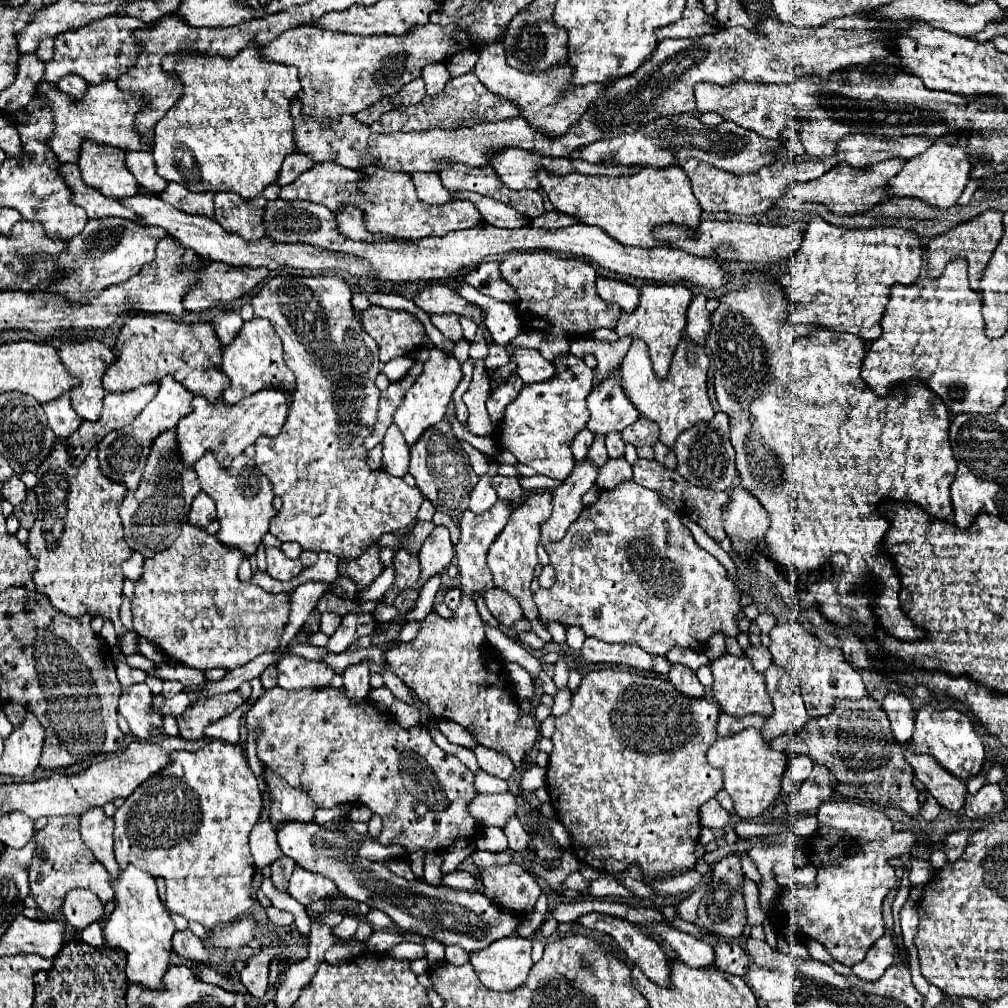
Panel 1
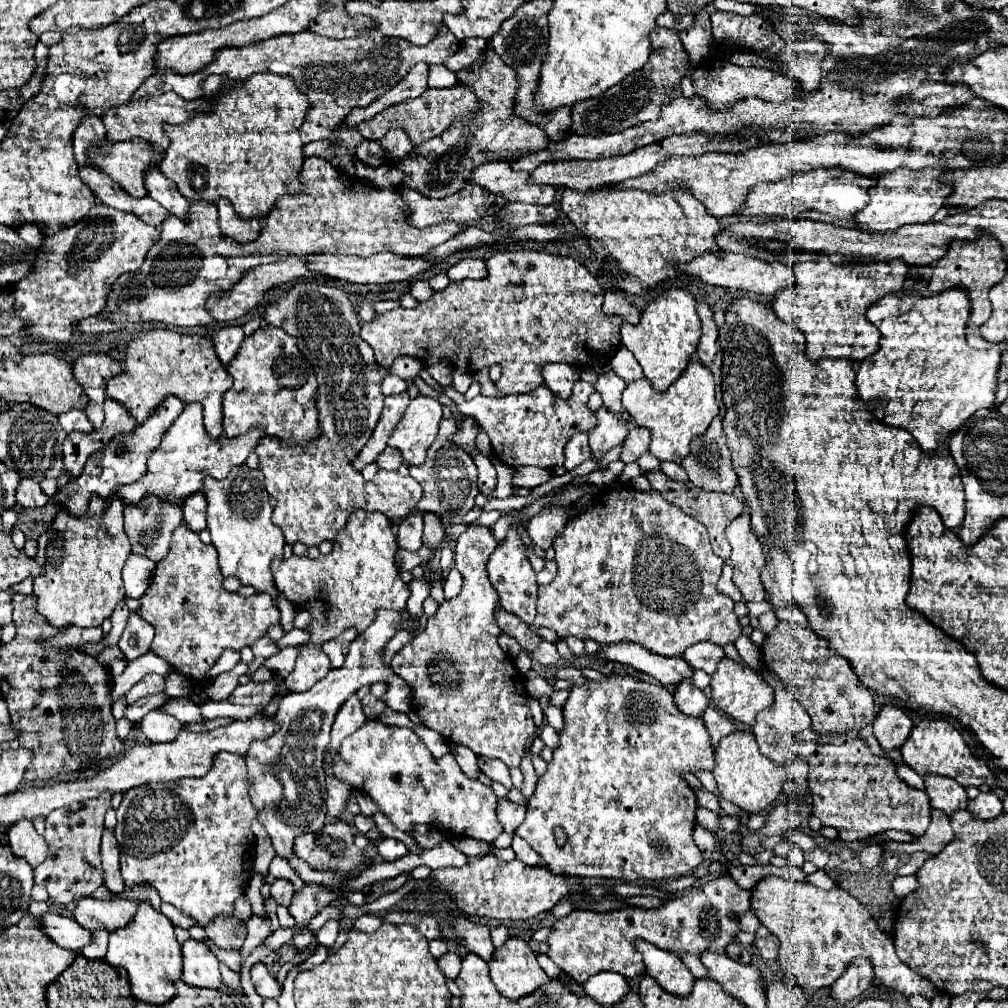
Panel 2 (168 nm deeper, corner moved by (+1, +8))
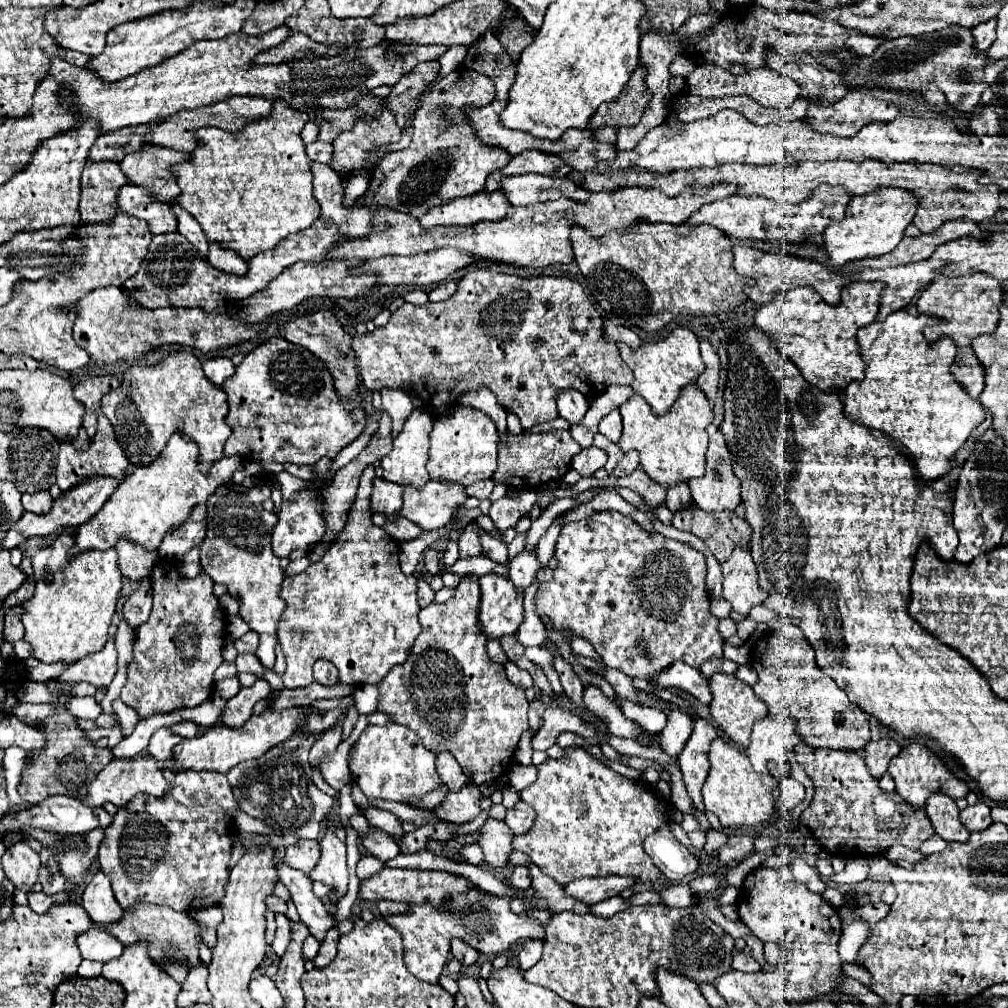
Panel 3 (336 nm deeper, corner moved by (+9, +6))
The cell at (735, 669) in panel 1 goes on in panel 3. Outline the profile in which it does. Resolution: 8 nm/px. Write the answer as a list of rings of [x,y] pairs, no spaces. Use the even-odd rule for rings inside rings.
[[[718,673],[712,675],[708,681],[710,693],[712,693],[712,701],[710,701],[710,715],[714,717],[714,721],[720,725],[720,729],[738,745],[748,747],[750,743],[750,731],[756,719],[762,719],[768,715],[768,709],[762,701],[758,701],[758,697],[754,695],[752,687],[746,685],[744,681],[740,681],[736,675],[726,675],[726,673]]]

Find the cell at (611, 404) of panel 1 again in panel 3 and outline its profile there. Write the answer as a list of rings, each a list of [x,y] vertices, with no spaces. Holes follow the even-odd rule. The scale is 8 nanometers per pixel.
[[[588,447],[588,449],[582,449],[578,455],[574,455],[572,467],[574,467],[582,477],[588,477],[588,475],[592,475],[596,469],[604,467],[606,461],[608,461],[608,453],[606,453],[604,449]]]

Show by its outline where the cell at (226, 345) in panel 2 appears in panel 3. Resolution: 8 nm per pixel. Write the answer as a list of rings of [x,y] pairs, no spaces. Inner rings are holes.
[[[208,357],[204,363],[204,373],[214,385],[222,385],[224,379],[228,379],[234,373],[234,363],[230,357]]]

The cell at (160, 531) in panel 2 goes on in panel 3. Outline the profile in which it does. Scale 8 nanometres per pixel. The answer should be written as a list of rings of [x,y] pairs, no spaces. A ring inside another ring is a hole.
[[[120,539],[116,543],[118,549],[118,565],[122,575],[128,579],[142,579],[148,577],[152,567],[158,563],[158,551],[146,551],[146,547],[138,547],[128,539]]]

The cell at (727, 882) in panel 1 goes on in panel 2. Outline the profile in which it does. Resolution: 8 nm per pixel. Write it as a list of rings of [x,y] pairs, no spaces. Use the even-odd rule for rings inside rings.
[[[718,877],[690,889],[682,897],[668,899],[656,909],[624,907],[620,911],[572,911],[556,919],[548,935],[548,957],[568,973],[578,985],[600,971],[614,971],[626,979],[646,975],[642,955],[636,951],[636,939],[654,943],[670,953],[690,953],[700,957],[706,951],[724,953],[740,931],[740,915],[750,909],[750,891],[740,889],[732,877]]]

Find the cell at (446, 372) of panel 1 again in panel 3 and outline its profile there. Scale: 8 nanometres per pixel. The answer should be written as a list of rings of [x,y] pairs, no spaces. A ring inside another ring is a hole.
[[[412,411],[398,437],[394,437],[392,451],[380,459],[384,479],[422,487],[428,481],[428,433],[432,431],[432,419],[426,411]]]

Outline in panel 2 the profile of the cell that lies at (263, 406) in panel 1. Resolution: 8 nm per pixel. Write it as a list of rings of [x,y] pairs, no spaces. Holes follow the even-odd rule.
[[[190,403],[184,407],[182,415],[174,421],[170,431],[164,435],[162,445],[152,453],[148,461],[148,471],[142,479],[130,485],[120,485],[108,499],[120,499],[124,505],[140,505],[140,501],[148,495],[156,495],[162,501],[170,503],[184,503],[186,497],[200,493],[204,489],[204,479],[206,473],[214,479],[224,479],[228,477],[230,469],[236,465],[246,463],[248,455],[254,453],[256,443],[264,437],[262,429],[254,429],[252,433],[244,433],[242,437],[236,437],[230,441],[228,437],[220,437],[218,441],[210,441],[206,437],[206,429],[202,423],[202,405]]]

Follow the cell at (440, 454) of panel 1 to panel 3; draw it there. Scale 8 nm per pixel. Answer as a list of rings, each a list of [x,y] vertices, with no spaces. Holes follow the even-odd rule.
[[[426,481],[426,487],[406,487],[400,515],[418,523],[424,531],[438,529],[450,521],[458,507],[468,499],[464,485]]]

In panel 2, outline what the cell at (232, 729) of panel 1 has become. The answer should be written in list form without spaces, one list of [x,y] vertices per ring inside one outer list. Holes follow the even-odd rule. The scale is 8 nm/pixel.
[[[170,697],[170,701],[160,707],[160,711],[168,713],[168,715],[174,715],[182,725],[202,721],[200,709],[188,697]]]

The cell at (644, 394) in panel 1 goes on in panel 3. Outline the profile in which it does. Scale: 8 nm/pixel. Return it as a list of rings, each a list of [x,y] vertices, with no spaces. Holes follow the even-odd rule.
[[[696,383],[690,387],[682,387],[682,395],[678,395],[674,407],[666,415],[654,415],[648,403],[634,395],[624,405],[620,405],[620,415],[624,419],[624,431],[618,441],[622,451],[636,449],[640,453],[640,467],[660,485],[670,487],[680,481],[688,481],[692,477],[704,475],[704,455],[708,447],[706,427],[714,419],[714,411],[704,391]]]

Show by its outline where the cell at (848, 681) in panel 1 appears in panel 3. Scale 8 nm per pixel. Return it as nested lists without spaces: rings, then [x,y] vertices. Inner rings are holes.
[[[786,625],[758,639],[752,651],[752,667],[758,673],[758,683],[754,685],[756,697],[768,705],[770,713],[794,717],[796,733],[806,739],[806,745],[860,751],[868,743],[870,725],[866,713],[856,703],[850,703],[846,693],[820,671],[814,649],[800,627]]]

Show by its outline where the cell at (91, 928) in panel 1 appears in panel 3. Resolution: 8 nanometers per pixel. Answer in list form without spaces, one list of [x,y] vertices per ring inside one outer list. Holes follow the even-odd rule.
[[[82,959],[80,967],[78,967],[78,975],[80,975],[80,977],[86,977],[86,979],[88,979],[88,977],[98,977],[98,975],[102,975],[102,963]]]

